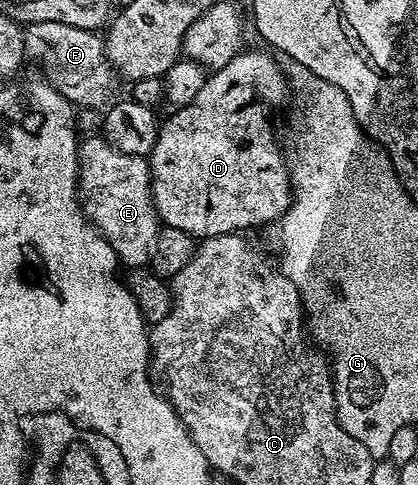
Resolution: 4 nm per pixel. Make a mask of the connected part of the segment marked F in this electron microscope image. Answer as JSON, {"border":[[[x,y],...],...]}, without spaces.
{"border":[[[59,21],[30,23],[24,28],[23,32],[25,35],[26,56],[30,60],[34,59],[41,66],[42,72],[40,71],[40,74],[52,87],[56,87],[58,93],[63,97],[67,97],[70,103],[78,108],[101,106],[101,108],[104,108],[114,98],[112,95],[117,91],[119,76],[109,58],[105,56],[105,40],[98,32],[75,29],[75,25],[63,25]]]}

